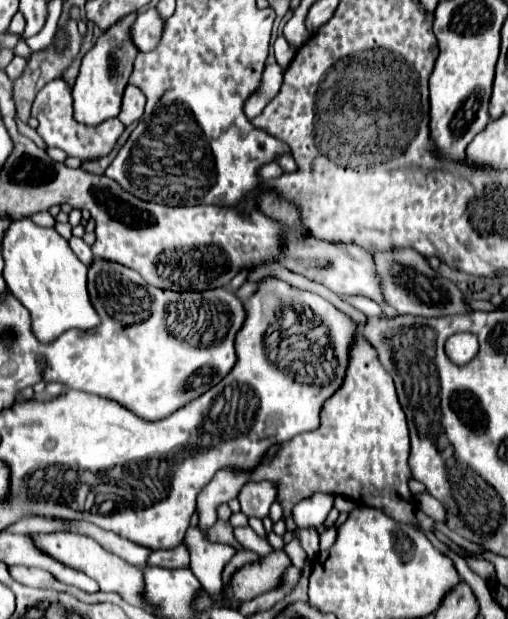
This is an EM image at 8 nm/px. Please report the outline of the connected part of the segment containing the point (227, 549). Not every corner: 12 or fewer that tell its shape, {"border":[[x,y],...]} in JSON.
{"border":[[199,528],[187,530],[193,574],[213,600],[223,592],[221,572],[235,554]]}

